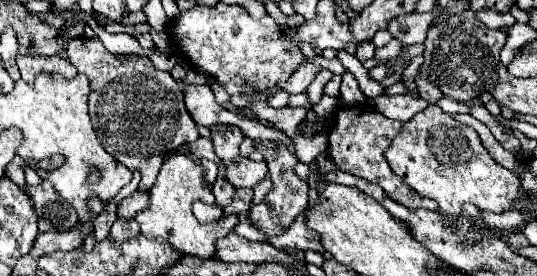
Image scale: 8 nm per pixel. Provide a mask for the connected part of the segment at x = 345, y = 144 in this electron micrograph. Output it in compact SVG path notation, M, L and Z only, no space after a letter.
M343 106L335 112L335 126L329 134L329 152L327 156L333 160L333 164L343 170L349 172L353 176L359 176L367 182L373 182L377 186L381 186L385 190L385 194L403 204L409 210L417 210L417 208L425 208L425 210L437 210L437 202L419 196L417 192L413 192L391 168L389 164L383 160L383 152L385 148L391 144L393 136L401 130L401 122L385 118L383 114L369 110L365 106L355 108L355 106Z

